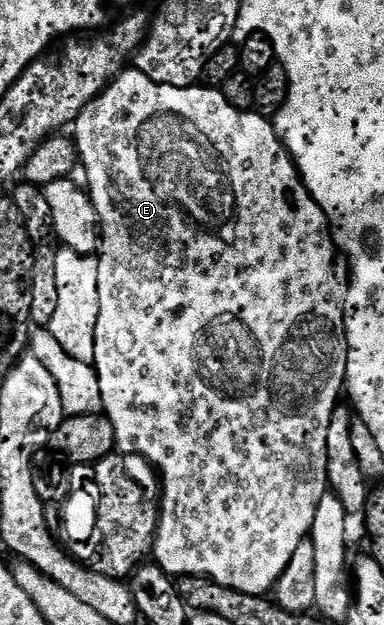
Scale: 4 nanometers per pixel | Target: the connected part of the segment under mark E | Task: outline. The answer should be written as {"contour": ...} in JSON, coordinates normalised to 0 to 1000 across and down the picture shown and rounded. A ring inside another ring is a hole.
{"contour":[[[349,106],[313,117],[289,134],[273,141],[253,160],[224,168],[208,187],[193,195],[193,226],[206,243],[206,261],[214,272],[229,280],[224,306],[240,320],[250,338],[250,357],[260,362],[260,387],[255,392],[255,522],[245,550],[247,592],[255,598],[260,622],[266,624],[266,659],[297,682],[302,694],[302,717],[328,730],[372,730],[388,742],[411,750],[422,770],[422,798],[417,803],[417,838],[406,845],[406,867],[401,872],[401,896],[417,904],[424,915],[451,925],[482,922],[539,922],[542,926],[583,934],[591,941],[630,944],[641,950],[685,954],[706,949],[719,939],[724,925],[750,906],[755,893],[766,893],[766,880],[789,864],[805,862],[818,835],[818,816],[828,816],[828,803],[839,803],[844,792],[857,787],[854,741],[849,739],[849,694],[859,688],[859,669],[870,656],[888,645],[885,627],[901,621],[901,579],[906,578],[906,549],[901,547],[901,522],[896,520],[896,467],[891,448],[875,443],[875,416],[880,398],[865,382],[849,342],[818,323],[818,317],[797,304],[792,290],[781,286],[781,274],[760,258],[760,248],[740,235],[740,226],[724,221],[711,194],[695,186],[680,186],[659,176],[633,179],[599,163],[589,163],[581,146],[552,138],[503,138],[466,141],[432,138],[380,125]]]}

